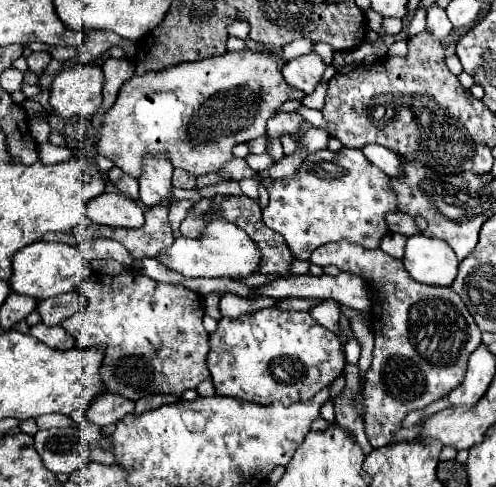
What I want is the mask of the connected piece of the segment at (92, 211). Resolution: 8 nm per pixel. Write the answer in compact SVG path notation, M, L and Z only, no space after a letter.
M105 192L97 198L93 198L87 204L87 214L91 222L95 224L107 224L107 226L121 226L121 228L141 228L145 224L143 208L117 192Z

